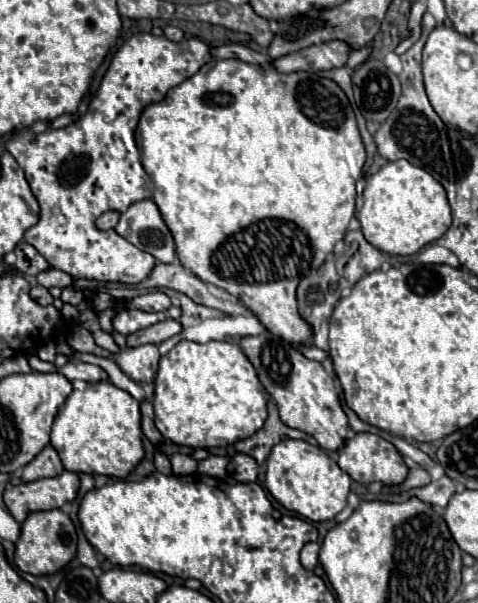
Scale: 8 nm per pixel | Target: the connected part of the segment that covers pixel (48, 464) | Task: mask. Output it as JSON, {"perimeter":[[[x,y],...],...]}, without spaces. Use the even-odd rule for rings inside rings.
{"perimeter":[[[46,445],[22,471],[22,481],[36,481],[44,477],[54,477],[64,471],[62,461],[52,445]]]}

